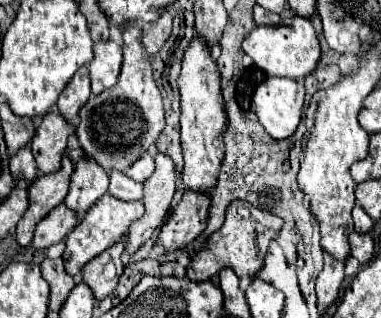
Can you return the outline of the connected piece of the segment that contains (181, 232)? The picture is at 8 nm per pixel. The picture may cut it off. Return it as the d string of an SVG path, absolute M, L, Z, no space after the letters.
M185 193L167 223L161 227L155 245L161 247L163 253L191 245L207 225L209 203L211 199L203 197L203 193Z

